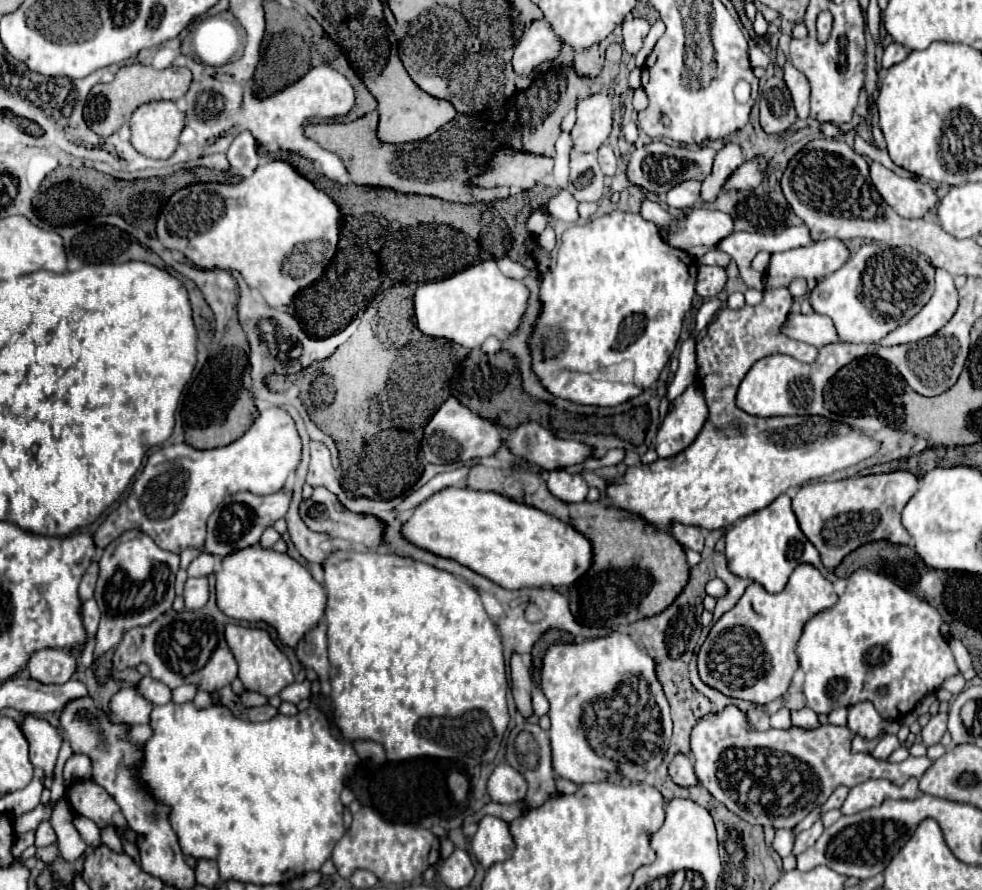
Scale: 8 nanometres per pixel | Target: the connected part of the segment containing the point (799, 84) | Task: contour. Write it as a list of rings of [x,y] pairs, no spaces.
[[[788,61],[784,63],[782,69],[784,69],[784,81],[790,89],[797,117],[808,119],[808,113],[810,113],[810,85],[808,85],[808,79]]]

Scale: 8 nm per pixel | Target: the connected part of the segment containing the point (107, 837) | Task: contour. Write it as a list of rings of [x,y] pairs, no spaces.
[[[106,827],[104,831],[102,831],[102,843],[104,845],[108,845],[112,851],[116,851],[116,853],[124,853],[124,847],[122,847],[122,839],[116,835],[116,831],[114,829],[110,829],[110,827]]]

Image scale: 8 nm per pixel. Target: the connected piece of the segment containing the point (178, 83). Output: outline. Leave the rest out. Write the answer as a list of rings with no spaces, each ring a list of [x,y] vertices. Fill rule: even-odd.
[[[134,63],[134,65],[124,65],[124,67],[116,73],[116,77],[114,77],[114,81],[112,81],[112,83],[106,83],[106,85],[94,85],[94,87],[90,89],[90,93],[88,93],[88,97],[86,97],[86,107],[84,107],[84,121],[86,121],[86,125],[88,125],[88,127],[90,127],[96,135],[100,135],[100,137],[110,137],[110,135],[112,135],[112,133],[116,133],[118,129],[129,129],[123,128],[125,126],[122,126],[122,123],[126,123],[126,121],[130,119],[130,115],[134,113],[134,109],[136,109],[136,107],[140,107],[140,105],[144,105],[144,103],[150,103],[150,101],[160,101],[160,99],[170,99],[170,101],[176,101],[176,99],[180,99],[182,95],[186,95],[186,91],[188,91],[190,83],[192,83],[192,73],[190,73],[186,67],[168,67],[168,69],[156,71],[156,69],[152,69],[152,67],[148,67],[148,65],[140,65],[140,63]]]

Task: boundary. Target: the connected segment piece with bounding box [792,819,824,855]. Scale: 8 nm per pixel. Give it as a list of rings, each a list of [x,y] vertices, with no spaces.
[[[818,819],[810,829],[806,829],[806,831],[800,831],[798,835],[796,835],[796,841],[794,841],[794,855],[798,855],[798,853],[804,853],[810,845],[814,845],[816,843],[816,839],[822,835],[822,831],[824,831],[824,827],[822,827],[822,821]]]

